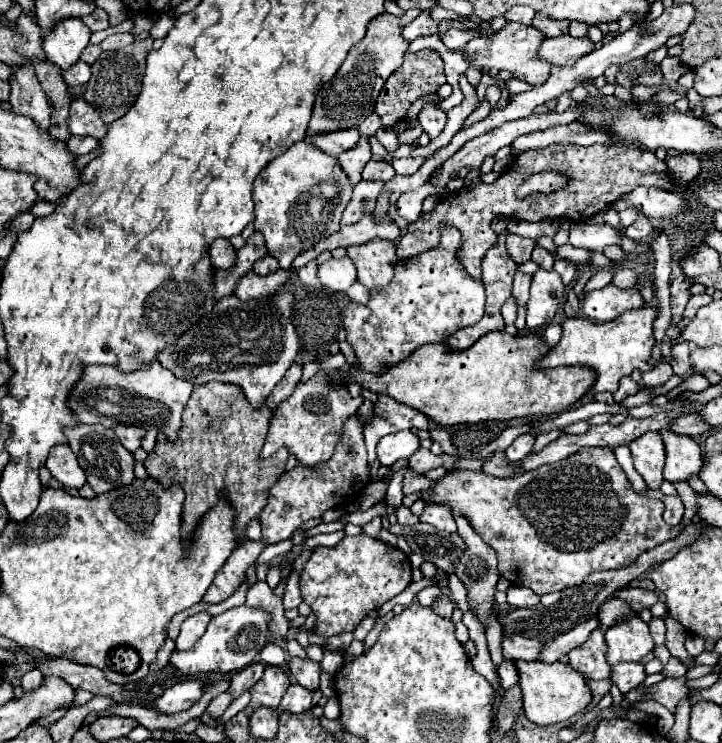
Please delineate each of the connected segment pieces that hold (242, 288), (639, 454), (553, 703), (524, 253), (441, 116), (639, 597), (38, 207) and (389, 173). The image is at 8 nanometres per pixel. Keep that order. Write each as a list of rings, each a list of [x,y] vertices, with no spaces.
[[[278,270],[268,276],[258,276],[256,272],[248,272],[242,276],[234,288],[234,296],[240,300],[252,300],[260,296],[270,296],[276,292],[280,284],[290,284],[290,272],[288,270]]]
[[[646,432],[644,436],[630,442],[630,452],[636,472],[644,478],[648,488],[660,488],[664,482],[664,444],[658,432]]]
[[[558,660],[552,664],[542,664],[542,662],[516,662],[518,672],[520,672],[520,688],[524,696],[524,714],[528,720],[540,726],[550,726],[558,722],[568,722],[572,716],[580,714],[590,702],[592,702],[592,692],[588,688],[588,680],[574,670],[570,664]]]
[[[508,236],[508,252],[512,256],[512,260],[516,260],[516,264],[524,264],[530,260],[534,248],[534,240],[530,238],[522,238],[522,236]]]
[[[426,102],[418,114],[418,124],[422,126],[422,130],[430,136],[436,138],[446,124],[446,112],[440,110],[440,106],[436,102]]]
[[[620,588],[614,592],[614,598],[620,598],[624,602],[628,602],[628,606],[636,612],[640,612],[642,608],[650,608],[652,604],[658,602],[658,596],[650,590],[644,590],[644,588]]]
[[[38,200],[38,202],[32,206],[32,210],[30,210],[30,212],[32,212],[36,218],[44,218],[44,216],[54,214],[54,210],[56,210],[56,204],[50,204],[50,202]]]
[[[370,160],[366,166],[364,166],[364,172],[362,172],[362,180],[382,180],[382,182],[388,182],[394,178],[394,168],[390,162],[386,160]]]

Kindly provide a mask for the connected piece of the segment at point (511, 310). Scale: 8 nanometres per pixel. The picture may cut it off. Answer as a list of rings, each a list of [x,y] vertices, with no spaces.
[[[511,295],[501,308],[501,313],[506,325],[514,323],[517,317],[517,305]]]

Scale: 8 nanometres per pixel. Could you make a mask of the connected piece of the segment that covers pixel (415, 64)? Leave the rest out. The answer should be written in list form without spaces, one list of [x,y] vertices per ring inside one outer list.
[[[420,50],[416,54],[406,52],[404,64],[386,80],[382,92],[380,92],[378,100],[376,100],[376,112],[382,118],[382,126],[384,128],[394,128],[398,122],[406,120],[406,112],[412,106],[412,102],[418,100],[420,96],[436,92],[444,82],[446,82],[444,62],[438,56],[438,52],[434,52],[434,50]]]

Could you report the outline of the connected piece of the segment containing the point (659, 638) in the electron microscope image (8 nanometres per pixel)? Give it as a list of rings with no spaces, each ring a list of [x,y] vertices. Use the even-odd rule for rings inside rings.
[[[652,616],[652,620],[648,622],[650,626],[650,632],[652,632],[652,638],[656,644],[664,644],[664,632],[666,632],[666,626],[664,626],[664,618],[660,616]]]

